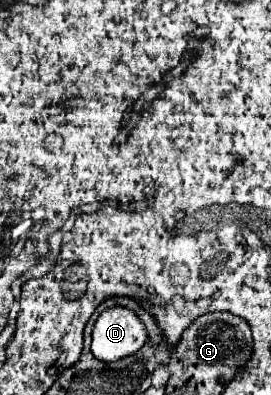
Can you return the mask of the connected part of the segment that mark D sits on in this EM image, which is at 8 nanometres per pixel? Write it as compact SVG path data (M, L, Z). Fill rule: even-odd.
M129 307L105 309L93 327L91 351L101 361L117 361L133 355L147 341L147 329L143 321Z

